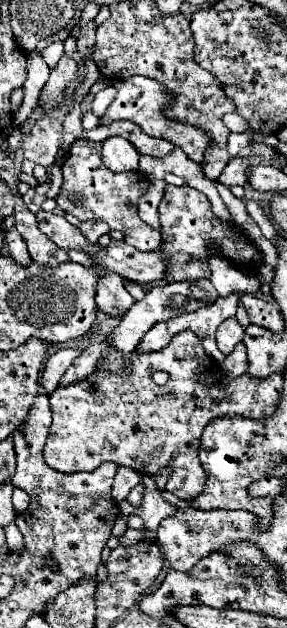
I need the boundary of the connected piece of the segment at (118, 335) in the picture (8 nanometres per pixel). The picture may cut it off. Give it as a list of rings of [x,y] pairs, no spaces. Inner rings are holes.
[[[197,279],[197,281],[187,281],[187,283],[159,283],[151,287],[145,295],[143,301],[137,301],[121,319],[121,323],[113,329],[113,333],[107,337],[107,345],[111,351],[119,355],[129,355],[141,341],[141,337],[159,321],[163,319],[173,319],[183,313],[197,311],[201,307],[207,307],[217,299],[217,291],[209,279]]]

